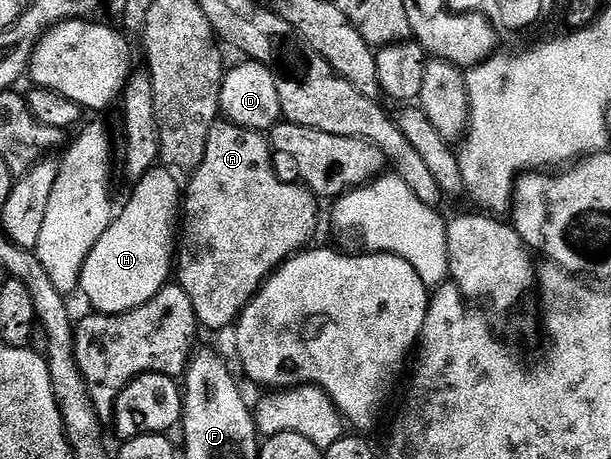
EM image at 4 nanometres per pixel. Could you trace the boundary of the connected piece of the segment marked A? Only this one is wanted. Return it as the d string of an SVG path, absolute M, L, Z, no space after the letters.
M219 120L209 132L208 148L205 152L203 162L194 167L193 172L195 172L195 175L192 176L191 183L186 183L185 197L182 199L181 233L177 238L177 285L189 296L200 327L207 329L208 326L211 330L219 330L222 326L227 325L227 327L230 327L238 319L239 315L242 314L248 302L254 298L260 286L271 277L271 273L282 262L286 262L292 254L297 254L300 250L310 247L312 245L311 237L319 230L320 199L298 181L295 181L296 183L282 182L275 175L275 166L271 163L271 158L273 159L273 147L270 141L260 131L251 130L248 127L241 127L228 120Z

